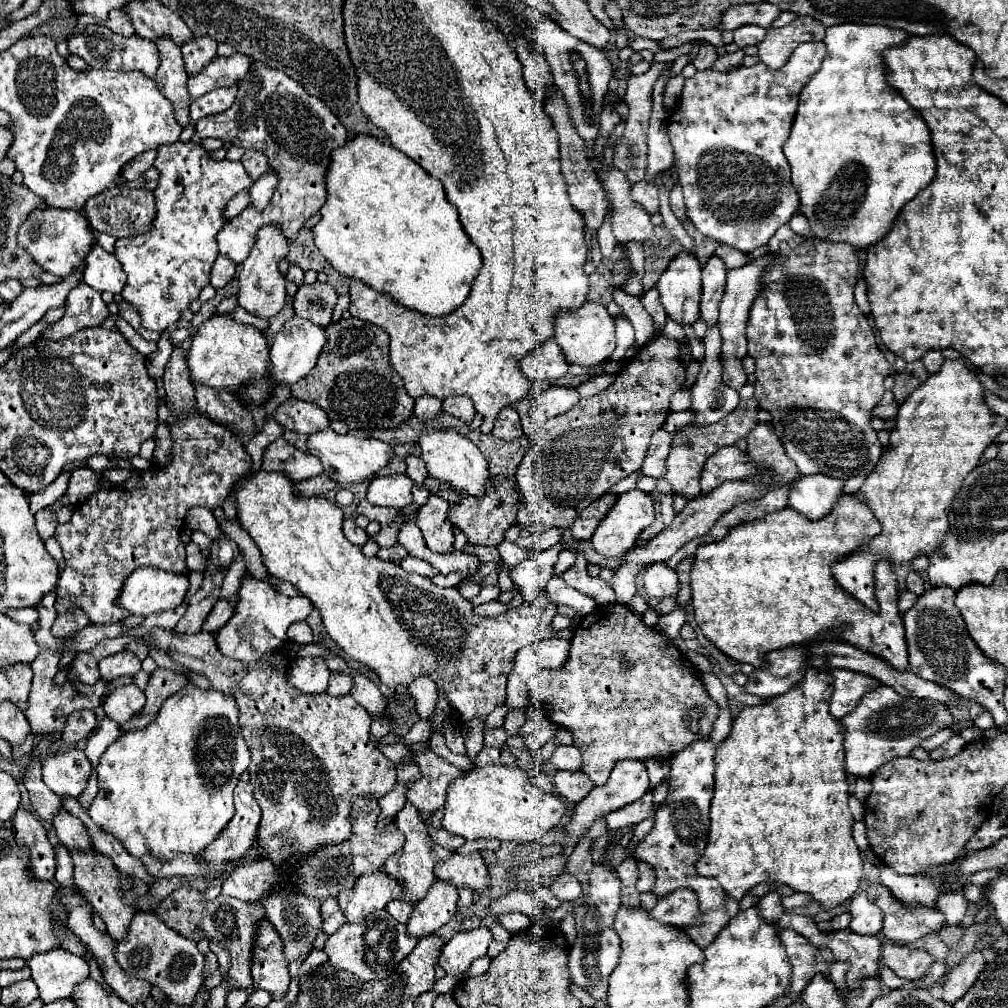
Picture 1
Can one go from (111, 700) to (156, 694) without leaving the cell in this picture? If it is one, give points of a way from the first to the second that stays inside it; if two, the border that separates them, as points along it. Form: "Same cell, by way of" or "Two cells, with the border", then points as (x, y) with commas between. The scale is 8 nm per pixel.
Two cells, with the border (119, 725), (128, 722), (132, 717), (138, 715), (138, 713), (140, 713), (140, 711), (143, 709), (143, 706), (146, 704), (145, 690)

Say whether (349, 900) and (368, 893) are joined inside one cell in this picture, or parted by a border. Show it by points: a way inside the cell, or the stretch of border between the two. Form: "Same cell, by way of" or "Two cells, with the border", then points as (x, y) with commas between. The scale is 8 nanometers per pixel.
Same cell, by way of (358, 899)

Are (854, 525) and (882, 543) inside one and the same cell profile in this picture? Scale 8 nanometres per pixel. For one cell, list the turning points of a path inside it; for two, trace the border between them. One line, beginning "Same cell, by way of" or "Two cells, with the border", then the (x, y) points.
Two cells, with the border (865, 500), (866, 505), (868, 505), (870, 511), (873, 512), (880, 524), (880, 532), (876, 533), (870, 540), (863, 542), (857, 550), (848, 554)

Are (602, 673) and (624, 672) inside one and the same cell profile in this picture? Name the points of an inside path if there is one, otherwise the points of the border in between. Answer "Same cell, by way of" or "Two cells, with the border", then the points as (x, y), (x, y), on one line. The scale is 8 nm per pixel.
Same cell, by way of (613, 674)

